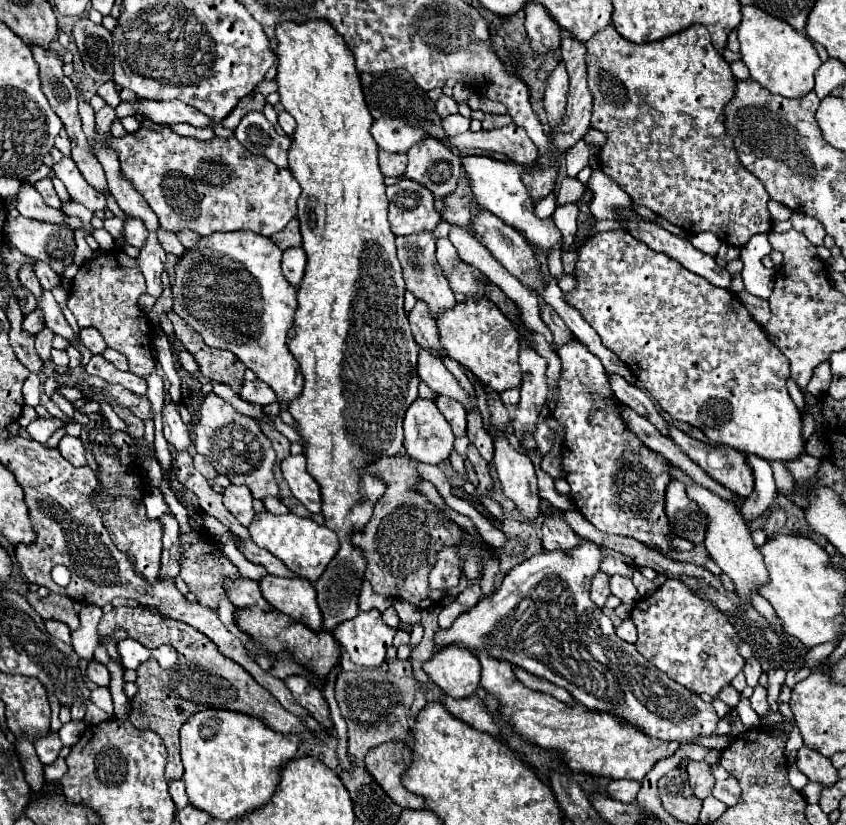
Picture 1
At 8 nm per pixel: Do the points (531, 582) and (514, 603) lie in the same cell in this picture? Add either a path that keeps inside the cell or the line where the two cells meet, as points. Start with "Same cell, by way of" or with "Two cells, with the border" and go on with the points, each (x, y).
Same cell, by way of (522, 594)

